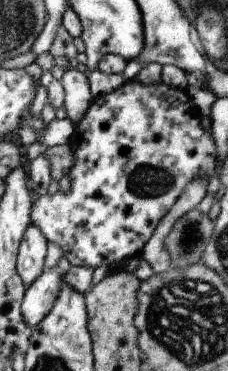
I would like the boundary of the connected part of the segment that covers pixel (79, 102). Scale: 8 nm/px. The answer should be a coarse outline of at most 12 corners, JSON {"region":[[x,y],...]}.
{"region":[[69,70],[61,82],[66,114],[79,124],[93,104],[85,73]]}

